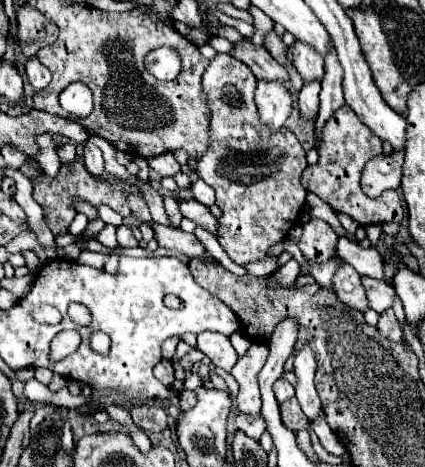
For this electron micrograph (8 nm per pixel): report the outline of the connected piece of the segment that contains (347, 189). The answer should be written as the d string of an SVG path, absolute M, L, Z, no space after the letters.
M342 105L322 127L322 139L318 145L318 163L308 165L302 173L302 185L306 191L316 193L336 213L346 213L360 225L372 223L400 223L404 209L396 191L384 191L378 199L370 199L360 189L360 171L368 159L382 155L382 141L358 119L358 115Z

